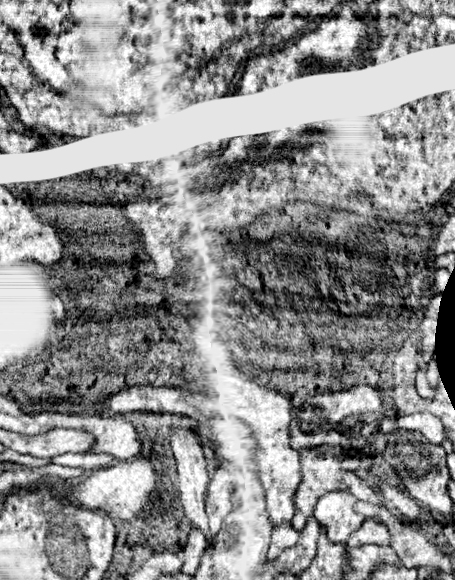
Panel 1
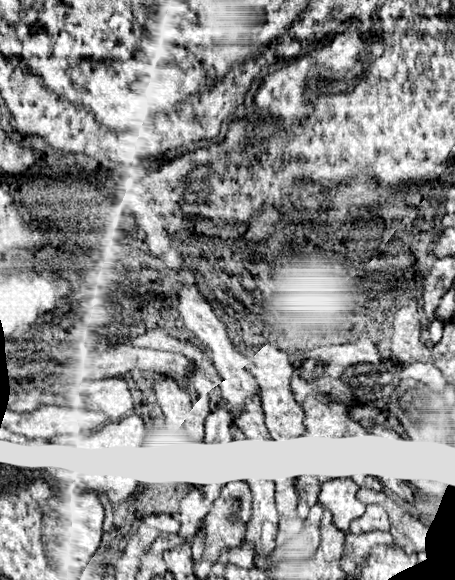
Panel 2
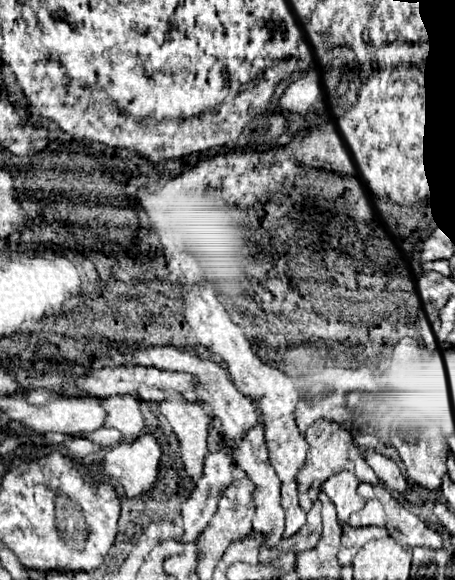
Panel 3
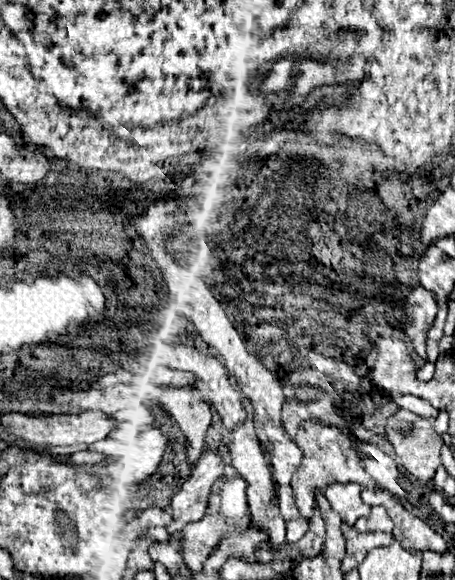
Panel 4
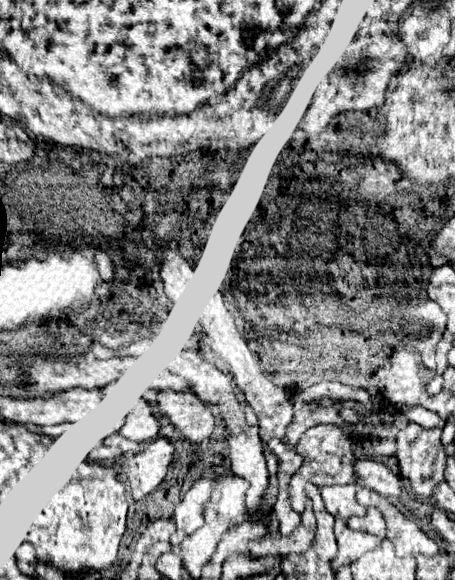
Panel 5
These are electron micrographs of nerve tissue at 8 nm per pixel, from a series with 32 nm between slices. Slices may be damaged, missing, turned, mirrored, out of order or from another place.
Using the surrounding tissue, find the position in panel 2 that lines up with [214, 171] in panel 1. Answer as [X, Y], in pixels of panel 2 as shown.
[212, 161]

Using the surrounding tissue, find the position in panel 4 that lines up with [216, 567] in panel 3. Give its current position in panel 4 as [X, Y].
[207, 562]

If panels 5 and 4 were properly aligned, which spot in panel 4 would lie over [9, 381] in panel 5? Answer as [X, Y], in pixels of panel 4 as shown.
[28, 400]

